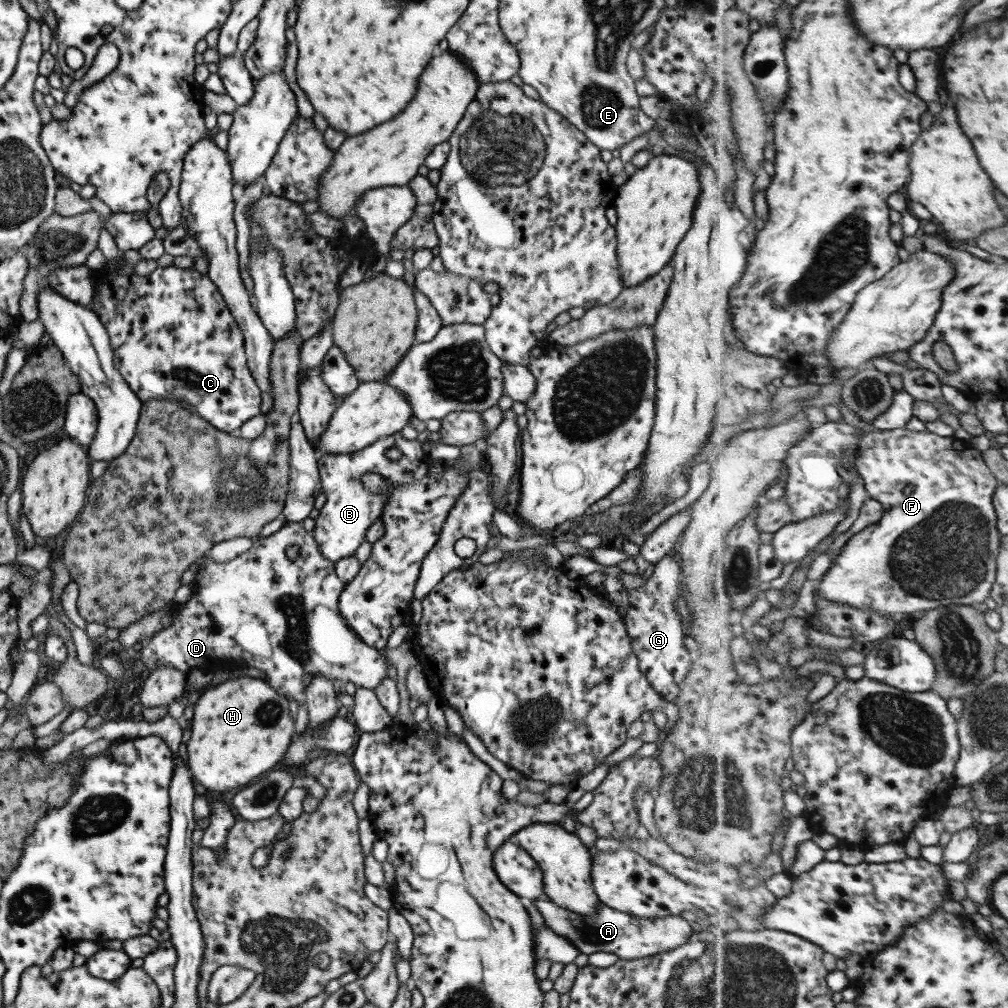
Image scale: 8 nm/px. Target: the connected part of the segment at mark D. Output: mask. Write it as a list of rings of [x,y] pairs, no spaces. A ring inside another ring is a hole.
[[[285,521],[277,532],[267,538],[258,538],[248,550],[229,561],[213,563],[207,561],[205,555],[192,567],[197,574],[191,582],[191,597],[183,605],[172,607],[169,626],[154,634],[138,650],[141,662],[149,672],[159,665],[171,665],[184,674],[191,669],[214,673],[237,666],[253,666],[265,672],[267,677],[263,680],[277,694],[291,696],[298,705],[305,700],[301,685],[303,674],[322,676],[341,685],[352,682],[355,687],[367,689],[374,689],[387,677],[385,661],[377,649],[359,639],[337,610],[344,584],[334,573],[334,563],[321,556],[312,534],[303,530],[299,523]],[[295,545],[297,556],[295,560],[289,560],[285,555],[285,546]]]

